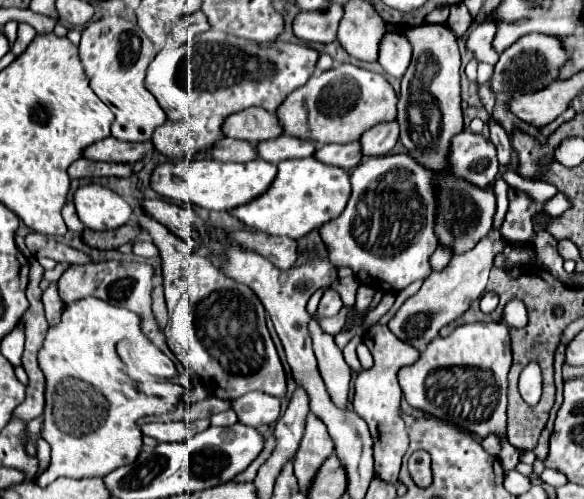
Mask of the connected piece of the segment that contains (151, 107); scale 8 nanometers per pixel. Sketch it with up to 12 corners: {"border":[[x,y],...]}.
{"border":[[102,16],[82,30],[92,90],[112,136],[146,142],[166,120],[144,86],[158,50],[140,26]]}

